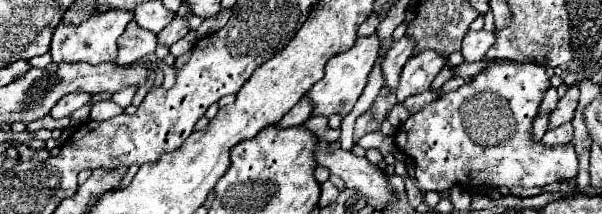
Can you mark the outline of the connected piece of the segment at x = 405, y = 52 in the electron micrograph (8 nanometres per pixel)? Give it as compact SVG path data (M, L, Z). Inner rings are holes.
M406 36L402 40L398 40L398 42L392 42L392 46L388 48L386 58L382 62L384 86L388 88L388 92L396 92L400 72L402 72L404 64L408 62L408 58L412 56L412 48L414 48L414 42L410 38L406 38Z

